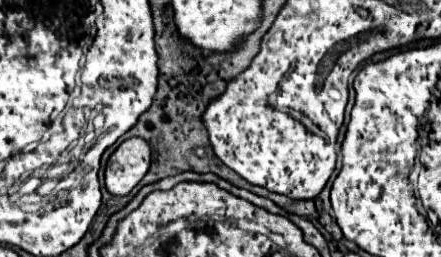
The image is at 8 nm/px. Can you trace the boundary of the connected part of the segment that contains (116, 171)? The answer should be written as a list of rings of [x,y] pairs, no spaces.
[[[130,138],[110,156],[106,168],[106,188],[114,196],[126,196],[146,176],[152,148],[142,138]]]

